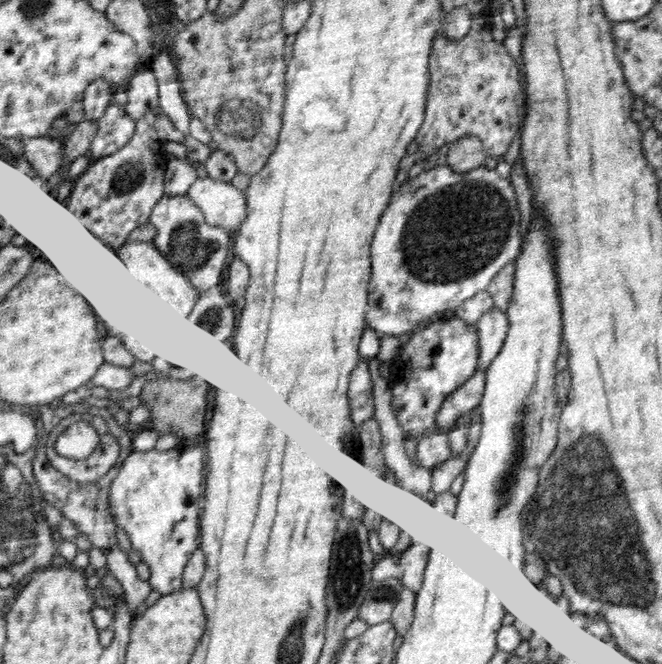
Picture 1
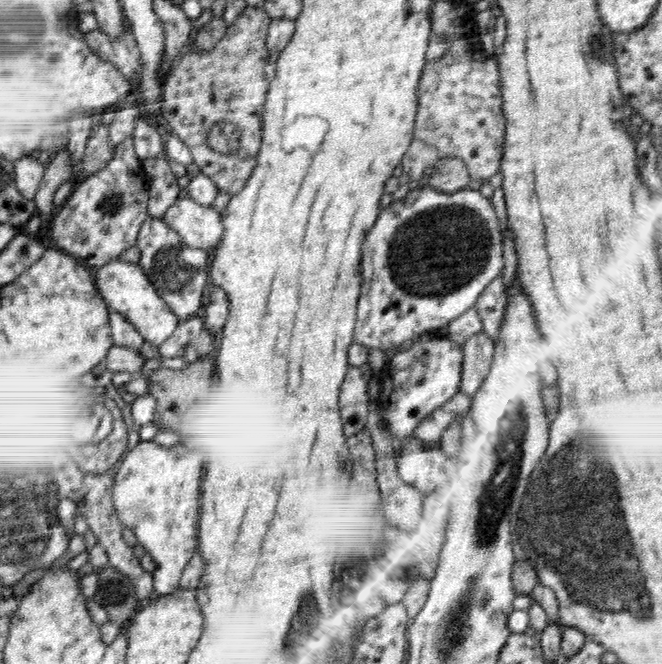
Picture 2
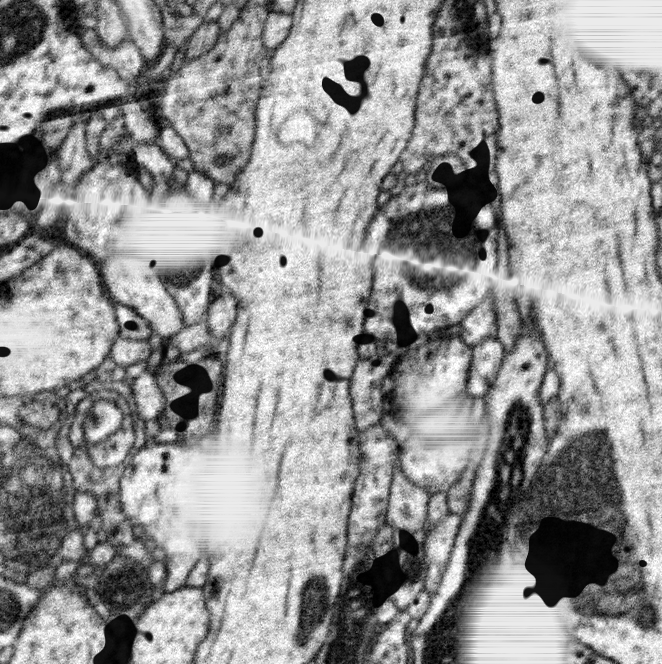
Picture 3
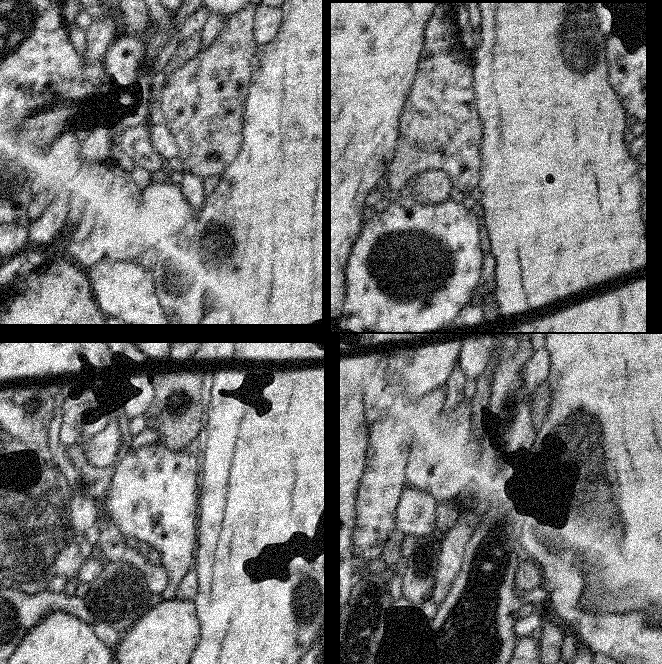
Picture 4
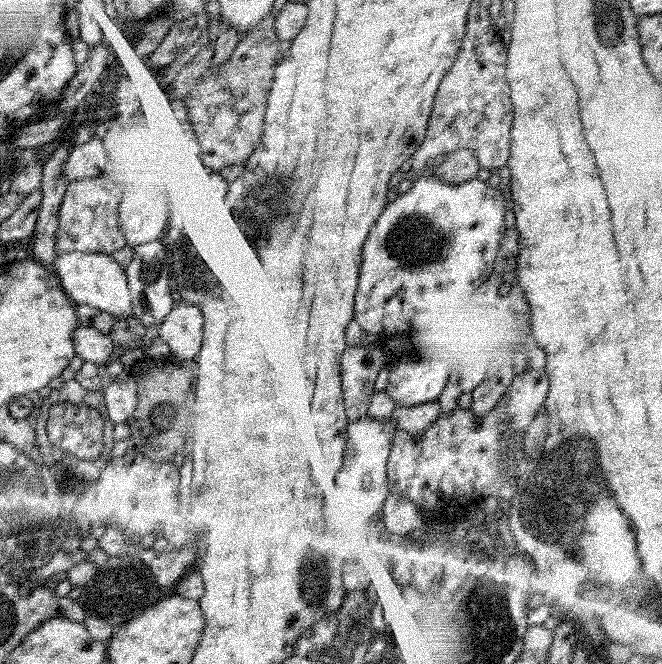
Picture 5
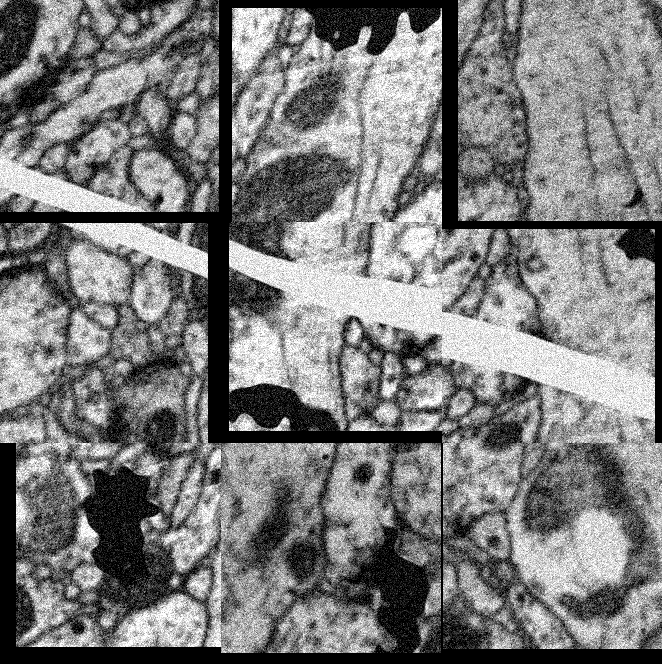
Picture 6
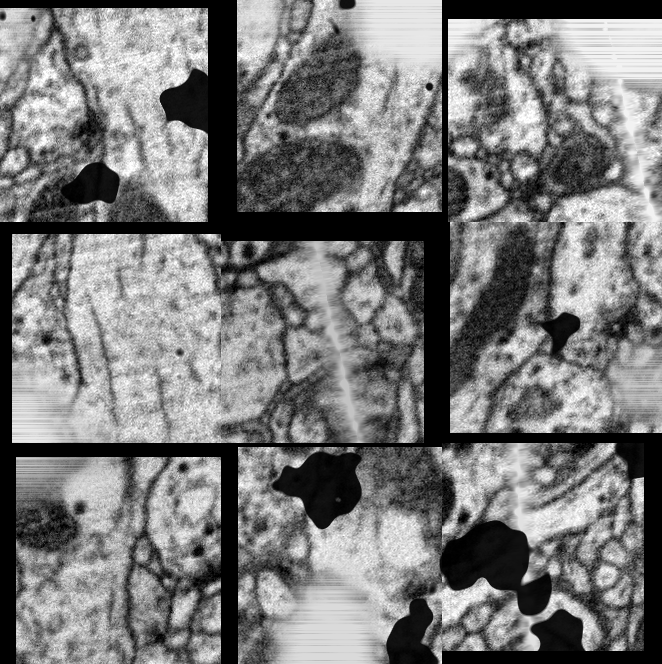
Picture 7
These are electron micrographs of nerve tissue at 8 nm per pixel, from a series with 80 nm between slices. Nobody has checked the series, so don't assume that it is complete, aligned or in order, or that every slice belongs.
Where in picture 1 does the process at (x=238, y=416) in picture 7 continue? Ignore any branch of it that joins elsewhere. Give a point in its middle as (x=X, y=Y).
(x=39, y=344)

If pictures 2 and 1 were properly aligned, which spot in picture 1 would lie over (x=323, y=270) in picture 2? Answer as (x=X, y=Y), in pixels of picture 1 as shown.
(x=338, y=251)

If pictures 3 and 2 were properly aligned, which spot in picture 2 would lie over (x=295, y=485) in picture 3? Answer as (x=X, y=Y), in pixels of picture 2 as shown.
(x=285, y=489)

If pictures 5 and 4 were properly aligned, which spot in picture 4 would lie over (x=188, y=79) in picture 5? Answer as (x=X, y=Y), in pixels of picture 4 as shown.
(x=171, y=80)

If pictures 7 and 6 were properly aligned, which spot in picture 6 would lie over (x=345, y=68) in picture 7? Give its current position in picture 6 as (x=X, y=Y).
(x=346, y=79)

